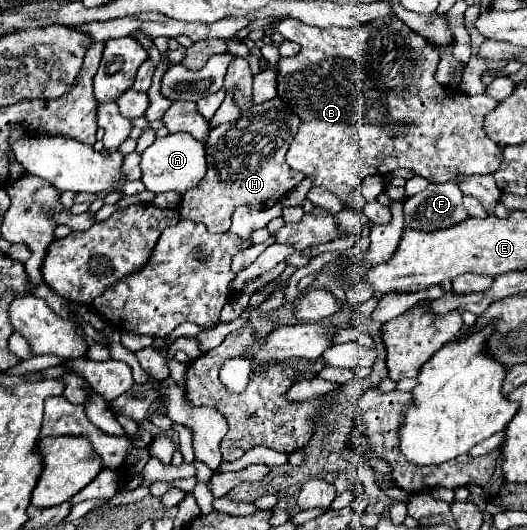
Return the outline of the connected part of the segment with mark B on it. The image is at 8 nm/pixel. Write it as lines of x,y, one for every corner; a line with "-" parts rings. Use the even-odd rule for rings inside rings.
390,18
390,22
384,22
384,24
378,24
378,22
370,22
366,26
360,26
360,28
354,28
354,30
346,30
346,28
330,27
328,29
320,29
318,27
308,26
296,19
283,19
281,20
271,33
282,34
282,38
286,40
292,40
296,44
300,44
300,52
294,54
294,56
280,56
278,62
276,62
276,70
278,70
278,96
288,102
292,106
292,112
300,118
300,130
298,134
294,136
290,148
288,148
288,154
286,154
286,164
296,170
296,172
302,172
306,178
312,178
312,186
322,186
326,188
328,192
332,192
334,196
340,198
342,206
348,208
350,202
352,202
352,192
356,190
356,186
360,184
360,180
364,176
370,176
370,174
390,174
394,172
396,168
408,168
420,176
426,176
430,182
446,182
446,180
452,180
454,174
490,174
492,170
498,170
498,162
502,160
502,148
492,142
484,130
482,130
482,118
494,110
494,106
498,104
496,100
488,98
488,96
482,96
482,100
454,100
452,92
448,88
442,88
436,80
434,80
434,72
436,72
436,66
440,62
438,54
434,54
428,46
426,46
426,38
418,36
416,32
412,32
406,24
402,22
394,22
394,18
-
376,38
376,52
366,52
368,50
368,44
370,40

